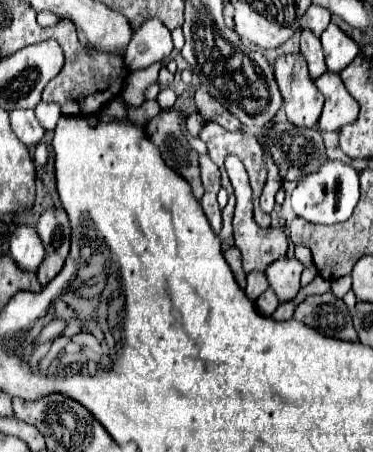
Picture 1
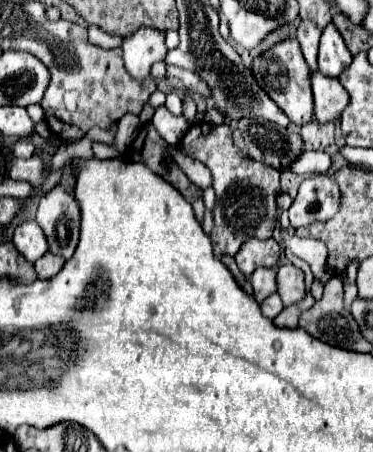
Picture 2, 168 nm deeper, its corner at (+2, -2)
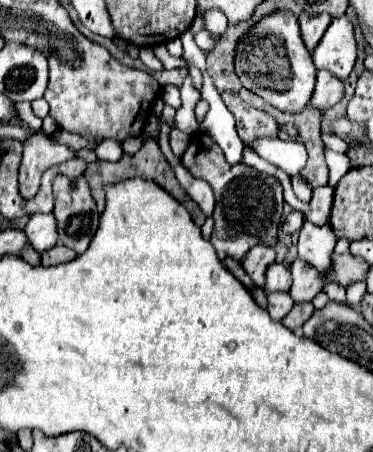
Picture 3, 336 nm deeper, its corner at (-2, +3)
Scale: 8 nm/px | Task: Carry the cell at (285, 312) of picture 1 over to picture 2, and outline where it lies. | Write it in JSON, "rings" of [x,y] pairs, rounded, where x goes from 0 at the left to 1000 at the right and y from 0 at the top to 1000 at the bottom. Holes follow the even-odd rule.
{"rings":[[[780,675],[780,679],[764,679],[764,684],[732,706],[732,715],[737,715],[743,723],[791,728],[791,723],[796,723],[796,710],[802,710],[802,697],[807,697],[802,679],[796,679],[796,675]]]}

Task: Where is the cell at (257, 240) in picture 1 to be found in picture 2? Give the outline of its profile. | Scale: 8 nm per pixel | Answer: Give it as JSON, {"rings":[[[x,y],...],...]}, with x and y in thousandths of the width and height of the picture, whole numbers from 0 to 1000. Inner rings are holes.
{"rings":[[[737,529],[716,533],[662,533],[651,551],[630,564],[630,577],[646,595],[646,604],[668,617],[689,591],[737,591],[748,577],[748,542]]]}

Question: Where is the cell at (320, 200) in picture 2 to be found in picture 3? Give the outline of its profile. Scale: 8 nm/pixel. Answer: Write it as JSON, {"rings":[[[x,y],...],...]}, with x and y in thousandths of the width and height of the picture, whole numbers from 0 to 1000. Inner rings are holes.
{"rings":[[[780,465],[780,473],[764,482],[759,513],[769,513],[769,518],[791,518],[791,513],[802,513],[802,504],[812,500],[812,491],[818,491],[818,473],[802,469],[802,465]]]}

